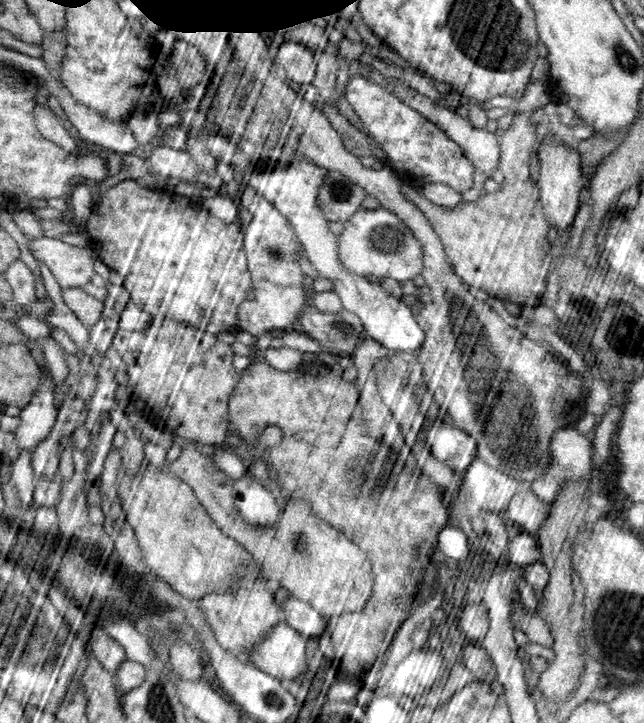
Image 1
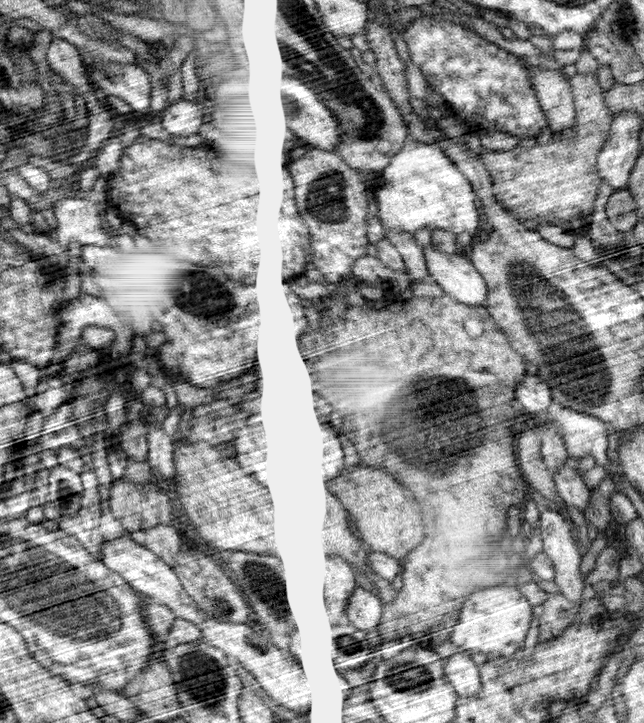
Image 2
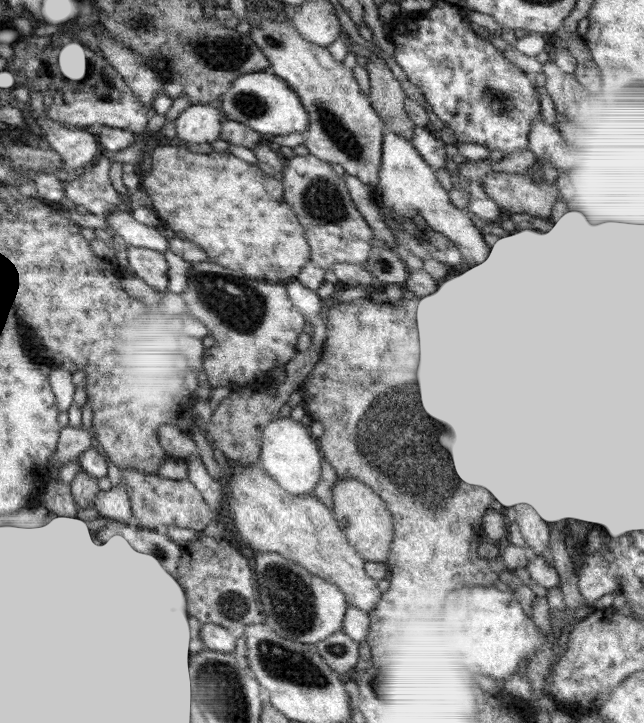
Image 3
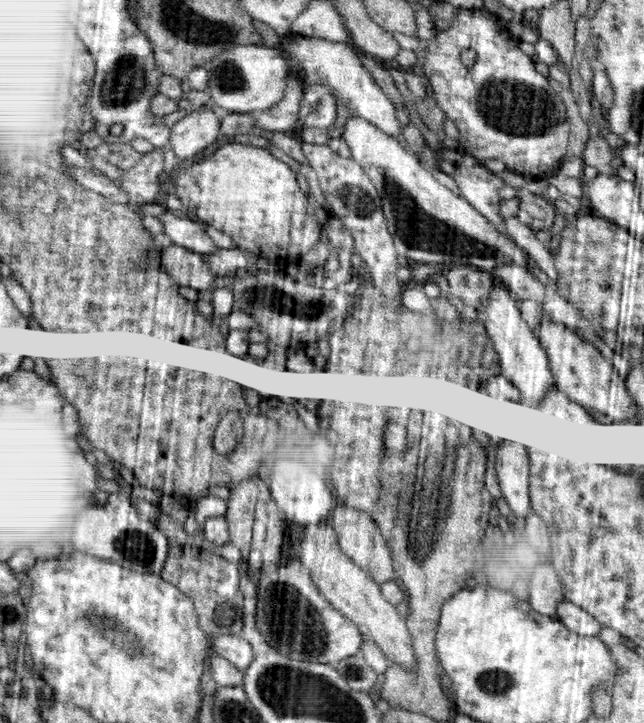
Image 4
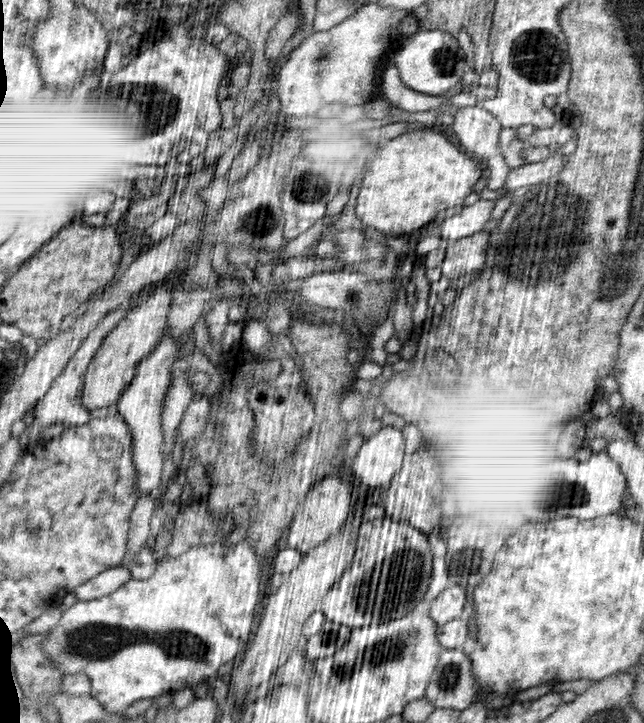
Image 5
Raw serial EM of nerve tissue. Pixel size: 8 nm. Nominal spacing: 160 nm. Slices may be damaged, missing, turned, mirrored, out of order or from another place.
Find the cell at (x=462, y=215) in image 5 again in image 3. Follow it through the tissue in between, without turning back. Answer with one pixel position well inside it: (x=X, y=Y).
(x=134, y=234)

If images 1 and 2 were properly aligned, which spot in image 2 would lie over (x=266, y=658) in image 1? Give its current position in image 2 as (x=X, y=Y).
(x=334, y=602)

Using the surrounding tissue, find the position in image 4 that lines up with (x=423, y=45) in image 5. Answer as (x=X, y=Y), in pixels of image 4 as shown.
(x=244, y=56)

